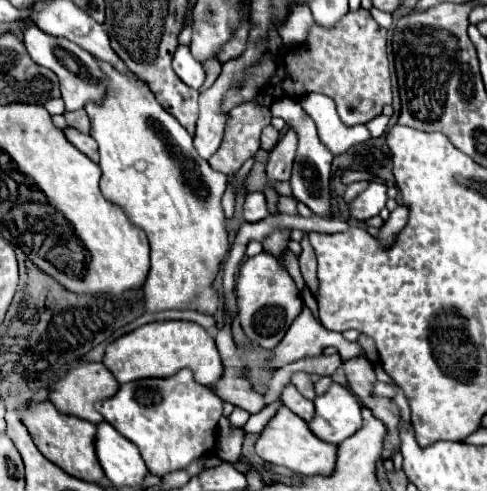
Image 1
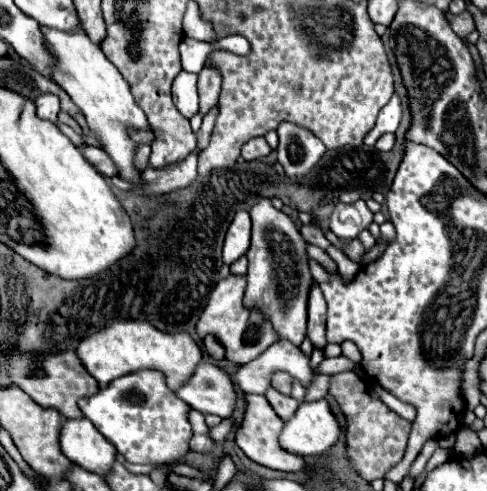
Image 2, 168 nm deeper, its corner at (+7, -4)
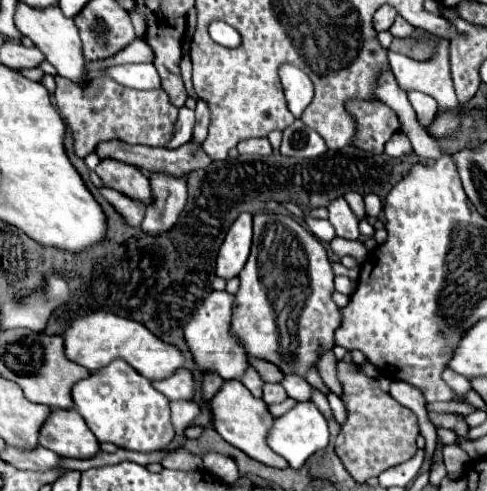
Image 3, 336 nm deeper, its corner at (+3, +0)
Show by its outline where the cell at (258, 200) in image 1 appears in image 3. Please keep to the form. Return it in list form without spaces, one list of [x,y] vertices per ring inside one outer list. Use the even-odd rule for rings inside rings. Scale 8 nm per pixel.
[[[244,212],[236,218],[218,250],[214,274],[224,280],[238,276],[248,260],[250,244],[252,244],[252,216]]]

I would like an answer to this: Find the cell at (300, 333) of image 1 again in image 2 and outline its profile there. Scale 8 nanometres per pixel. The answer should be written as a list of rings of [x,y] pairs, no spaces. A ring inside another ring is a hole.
[[[282,338],[264,350],[264,354],[244,364],[234,376],[234,382],[248,394],[264,394],[270,388],[272,374],[278,370],[288,370],[288,374],[300,380],[302,386],[308,386],[314,376],[310,358],[290,340]]]

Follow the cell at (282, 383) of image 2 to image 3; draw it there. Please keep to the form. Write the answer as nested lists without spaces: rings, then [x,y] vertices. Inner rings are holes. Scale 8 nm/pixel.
[[[248,358],[248,364],[256,368],[256,372],[260,374],[260,378],[264,382],[282,382],[284,374],[280,370],[276,370],[274,364],[266,362],[266,360],[258,360],[258,358]]]

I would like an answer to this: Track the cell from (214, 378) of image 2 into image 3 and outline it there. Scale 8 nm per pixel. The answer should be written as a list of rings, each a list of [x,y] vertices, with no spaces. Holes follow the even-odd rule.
[[[178,368],[178,372],[174,372],[170,378],[164,380],[154,380],[152,386],[162,392],[168,400],[192,400],[194,394],[194,380],[192,374],[184,368]]]

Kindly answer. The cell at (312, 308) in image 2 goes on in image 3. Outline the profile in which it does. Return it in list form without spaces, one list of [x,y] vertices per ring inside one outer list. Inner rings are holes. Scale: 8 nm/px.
[[[332,350],[322,352],[320,362],[318,362],[318,372],[320,372],[324,384],[326,384],[338,398],[342,398],[342,384],[340,384],[338,378],[336,378],[336,358],[334,358]]]

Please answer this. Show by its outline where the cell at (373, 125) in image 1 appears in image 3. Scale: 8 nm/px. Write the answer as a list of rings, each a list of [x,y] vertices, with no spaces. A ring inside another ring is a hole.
[[[394,134],[390,138],[390,142],[386,144],[386,154],[392,158],[400,158],[400,156],[406,156],[410,152],[414,152],[414,150],[412,150],[410,140],[404,134]]]

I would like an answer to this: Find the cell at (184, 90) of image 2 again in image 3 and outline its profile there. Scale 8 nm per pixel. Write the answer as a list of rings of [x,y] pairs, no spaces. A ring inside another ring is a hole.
[[[180,108],[180,116],[178,116],[178,122],[174,126],[174,134],[172,134],[172,140],[166,144],[168,150],[172,148],[180,148],[182,144],[190,142],[192,138],[192,124],[194,124],[194,110],[190,108]]]

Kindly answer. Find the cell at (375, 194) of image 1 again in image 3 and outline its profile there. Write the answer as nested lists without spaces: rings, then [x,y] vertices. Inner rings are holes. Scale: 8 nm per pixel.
[[[343,197],[336,198],[330,202],[328,206],[330,212],[330,222],[336,230],[338,238],[346,238],[346,240],[360,240],[360,232],[358,232],[358,220],[352,214],[352,210],[348,208],[346,200]]]

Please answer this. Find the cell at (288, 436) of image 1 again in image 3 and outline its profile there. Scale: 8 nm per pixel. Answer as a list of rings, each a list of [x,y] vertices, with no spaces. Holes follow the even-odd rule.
[[[226,380],[222,384],[222,388],[214,394],[214,398],[210,400],[212,406],[212,426],[214,430],[234,448],[242,450],[244,454],[248,454],[250,458],[266,464],[266,466],[274,466],[274,468],[288,468],[288,464],[284,464],[282,456],[276,456],[276,452],[272,452],[266,444],[266,434],[268,428],[272,424],[272,416],[266,408],[266,404],[262,400],[256,400],[242,382],[238,380]]]

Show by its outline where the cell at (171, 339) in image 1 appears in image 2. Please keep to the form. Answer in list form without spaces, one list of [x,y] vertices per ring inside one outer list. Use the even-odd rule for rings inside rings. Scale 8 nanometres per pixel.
[[[148,322],[112,324],[112,328],[104,328],[104,332],[94,332],[84,338],[76,352],[86,370],[98,380],[100,388],[106,388],[112,380],[138,370],[160,370],[166,374],[168,386],[176,392],[192,378],[202,360],[202,348],[188,332],[162,332]]]

